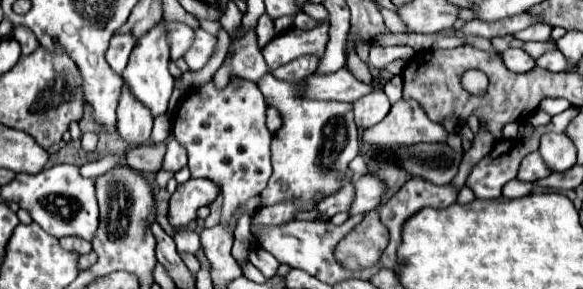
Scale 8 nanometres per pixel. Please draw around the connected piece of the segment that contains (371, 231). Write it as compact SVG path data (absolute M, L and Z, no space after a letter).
M375 208L375 210L371 210L371 212L367 212L365 214L365 220L363 220L363 224L359 224L355 230L351 230L351 234L347 234L347 238L343 240L343 248L345 248L345 252L347 254L339 254L339 252L335 252L337 256L339 256L339 260L347 266L347 268L363 268L363 266L371 266L371 264L375 264L377 260L379 260L379 254L385 250L385 246L388 245L389 242L389 230L383 226L383 222L379 220L379 210Z

